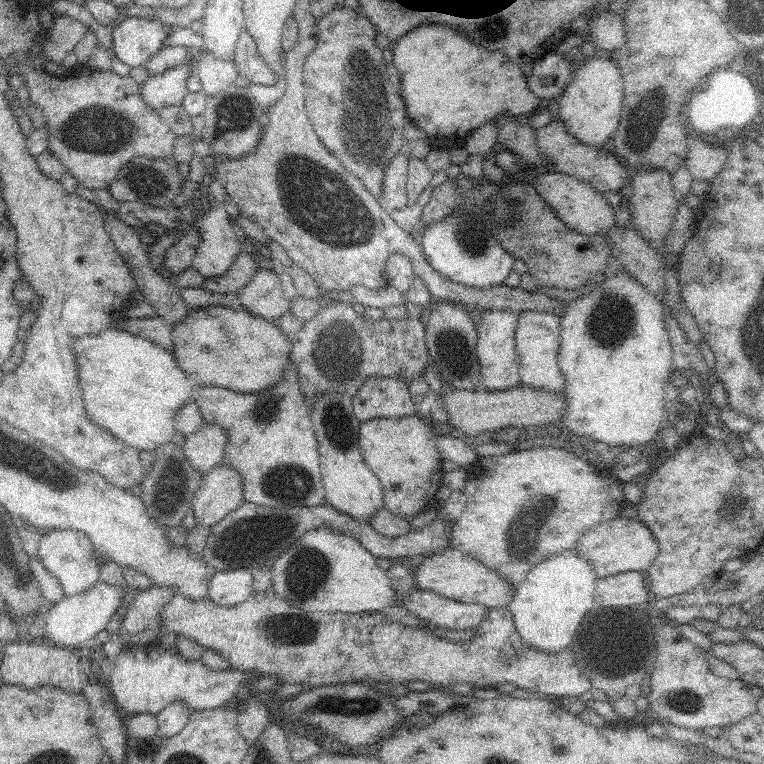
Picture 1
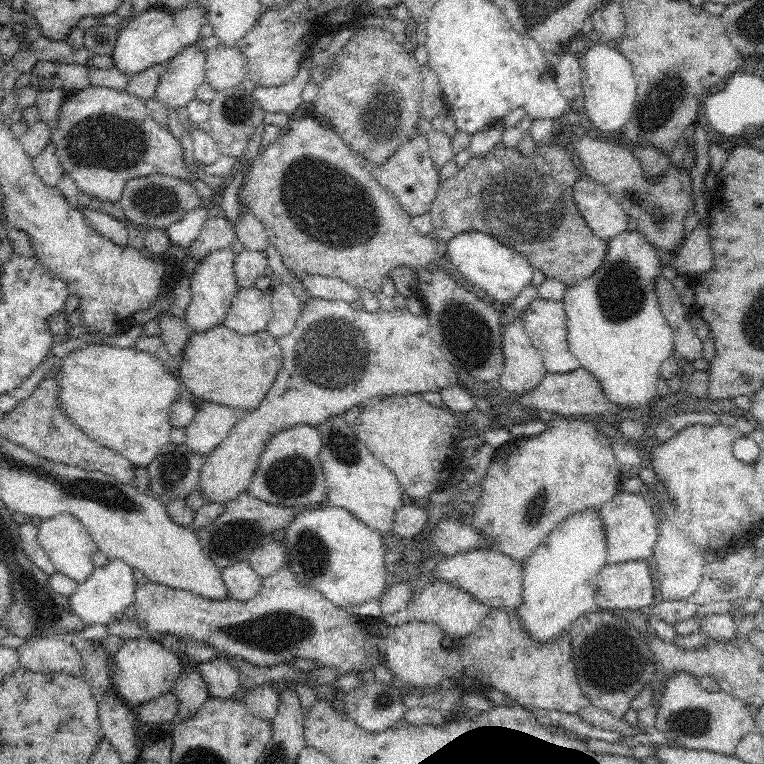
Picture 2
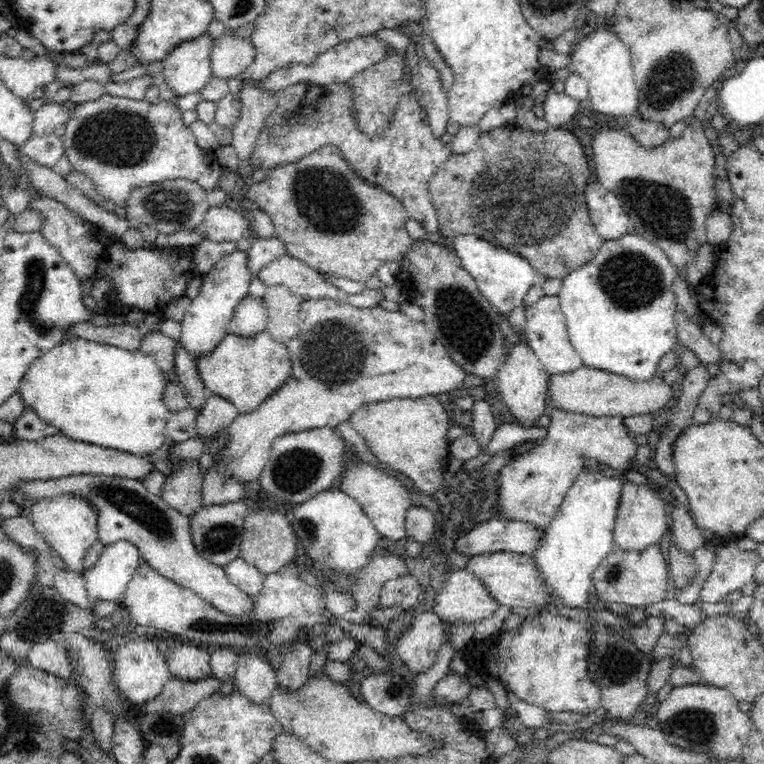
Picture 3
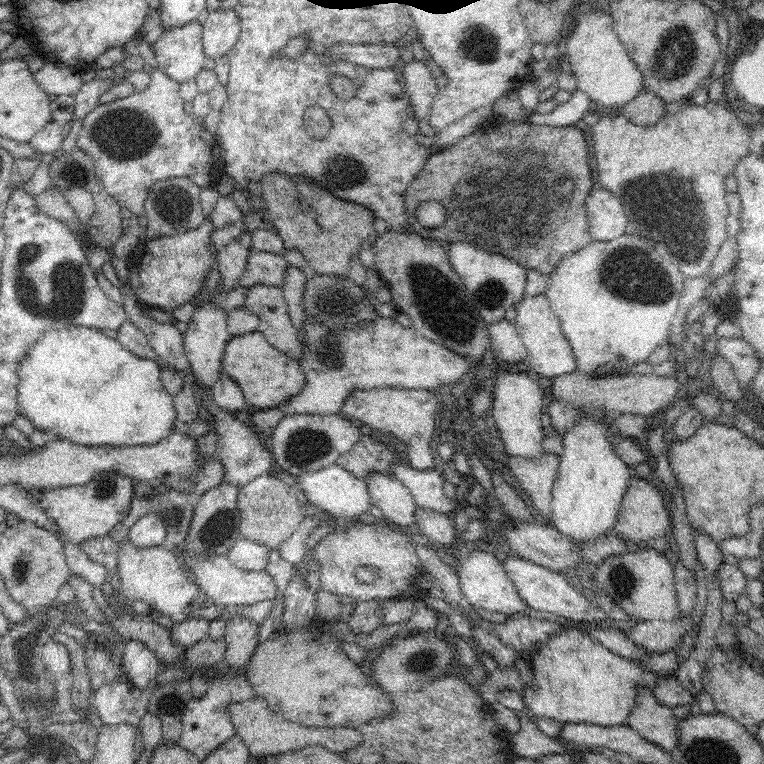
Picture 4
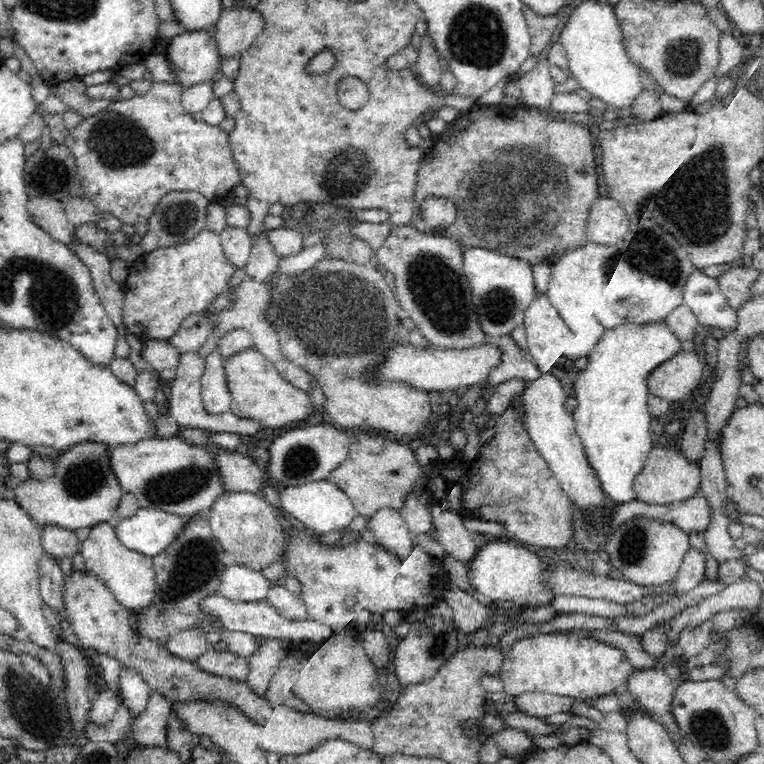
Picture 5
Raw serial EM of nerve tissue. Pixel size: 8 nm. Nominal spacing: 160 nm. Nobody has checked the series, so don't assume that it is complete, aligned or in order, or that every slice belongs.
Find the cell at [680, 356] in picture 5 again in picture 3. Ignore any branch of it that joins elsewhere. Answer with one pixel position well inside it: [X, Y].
[588, 392]

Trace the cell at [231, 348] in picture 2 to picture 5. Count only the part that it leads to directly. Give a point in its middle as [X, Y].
[259, 393]

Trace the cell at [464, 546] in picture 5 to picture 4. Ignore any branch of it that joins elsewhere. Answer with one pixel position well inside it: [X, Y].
[434, 525]

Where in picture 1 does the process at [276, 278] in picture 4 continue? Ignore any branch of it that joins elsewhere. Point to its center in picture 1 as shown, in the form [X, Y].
[392, 296]

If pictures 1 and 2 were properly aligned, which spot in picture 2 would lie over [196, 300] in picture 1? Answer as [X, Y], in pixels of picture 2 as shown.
[190, 315]

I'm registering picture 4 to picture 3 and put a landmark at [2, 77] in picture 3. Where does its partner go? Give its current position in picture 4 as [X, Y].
[11, 81]

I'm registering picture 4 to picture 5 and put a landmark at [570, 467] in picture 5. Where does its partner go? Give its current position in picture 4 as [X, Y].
[553, 481]

